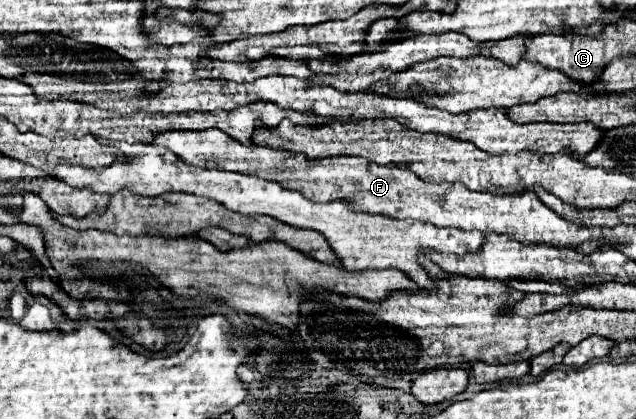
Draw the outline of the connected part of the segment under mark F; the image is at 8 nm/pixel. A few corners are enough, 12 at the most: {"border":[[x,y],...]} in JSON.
{"border":[[220,129],[164,131],[186,163],[276,181],[310,201],[576,249],[534,191],[428,183],[364,157],[310,161]]}

